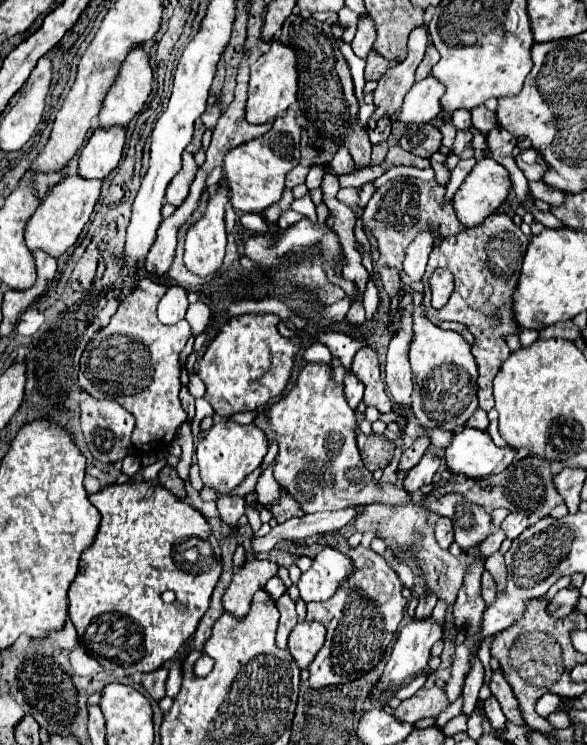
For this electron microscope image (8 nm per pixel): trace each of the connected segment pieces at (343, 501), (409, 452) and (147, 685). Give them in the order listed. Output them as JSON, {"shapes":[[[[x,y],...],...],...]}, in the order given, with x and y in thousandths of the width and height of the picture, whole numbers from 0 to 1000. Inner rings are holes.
{"shapes":[[[[521,487],[501,519],[436,557],[429,568],[450,579],[453,589],[474,595],[467,643],[511,675],[518,689],[576,686],[634,672],[658,678],[705,672],[678,651],[644,651],[620,627],[606,597],[606,554],[593,546],[586,514],[569,511],[562,490]]],[[[716,584],[688,608],[685,608],[685,616],[681,616],[681,630],[685,632],[698,632],[722,611],[722,605],[733,600],[733,587],[726,584]]],[[[273,895],[269,901],[245,903],[245,906],[242,906],[242,919],[245,919],[245,925],[259,933],[259,938],[273,941],[273,938],[283,933],[283,930],[279,930],[283,909],[286,909],[286,898],[283,898],[283,895]]]]}

